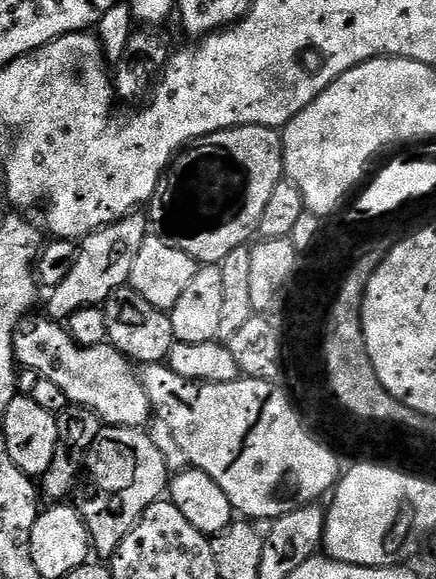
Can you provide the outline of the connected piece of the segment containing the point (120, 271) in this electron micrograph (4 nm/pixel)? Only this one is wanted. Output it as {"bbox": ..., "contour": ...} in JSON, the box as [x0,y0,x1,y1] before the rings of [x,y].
{"bbox":[47,212,150,320],"contour":[[[133,212],[119,218],[114,224],[95,230],[79,243],[76,252],[76,267],[62,280],[62,284],[51,287],[48,298],[47,317],[52,320],[66,320],[83,306],[100,306],[107,302],[116,290],[125,289],[132,281],[134,260],[142,244],[150,236],[148,222],[143,213]]]}

